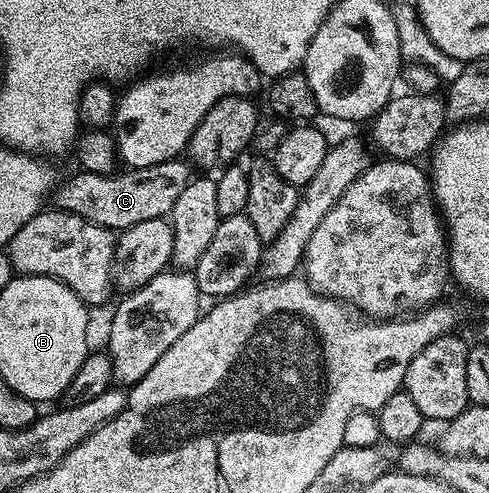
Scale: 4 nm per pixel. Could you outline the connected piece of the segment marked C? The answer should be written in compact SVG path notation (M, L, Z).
M177 157L145 168L127 168L122 171L124 174L75 172L64 186L62 183L54 191L53 206L56 210L73 212L112 232L122 232L145 220L167 218L181 192L185 192L185 184L191 182L193 170L190 169L192 167L182 157Z

